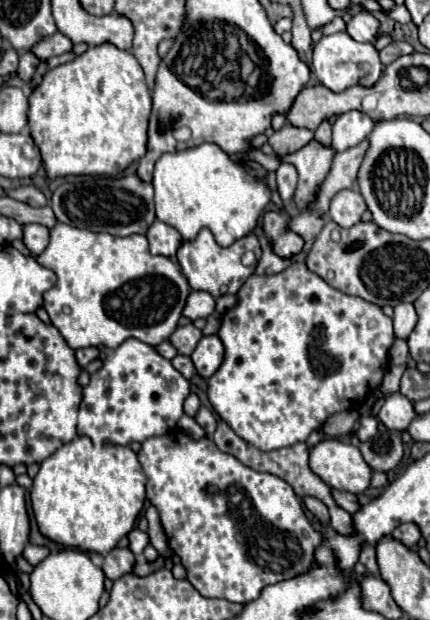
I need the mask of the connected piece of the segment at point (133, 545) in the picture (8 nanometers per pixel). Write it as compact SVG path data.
M134 528L134 530L130 530L130 534L128 534L128 548L134 552L134 556L136 558L142 558L142 550L144 550L144 546L148 544L148 534L146 532L142 532L142 530L138 530L138 528Z

